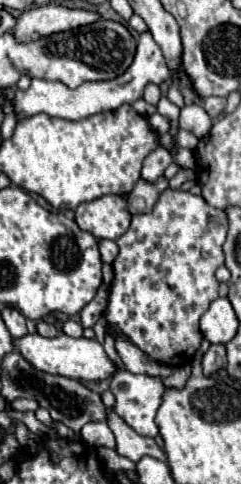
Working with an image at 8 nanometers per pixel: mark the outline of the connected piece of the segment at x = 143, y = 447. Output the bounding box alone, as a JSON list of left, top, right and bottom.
[107,410,165,462]

